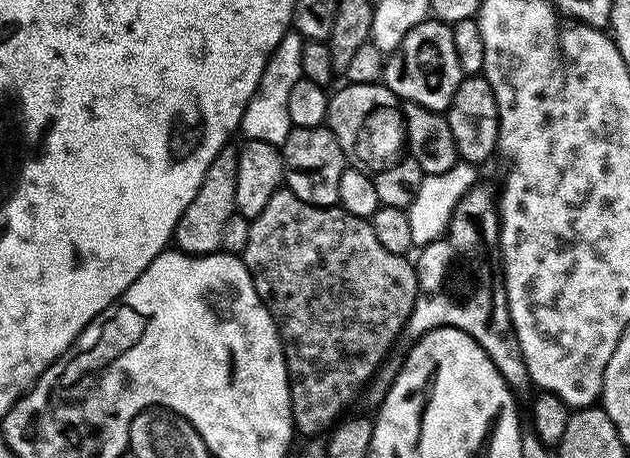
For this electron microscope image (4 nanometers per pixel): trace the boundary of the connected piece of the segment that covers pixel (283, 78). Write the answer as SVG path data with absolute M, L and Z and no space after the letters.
M290 30L283 37L283 41L279 41L279 45L274 51L269 52L269 60L263 69L263 77L259 77L259 85L255 89L255 93L251 97L251 101L247 105L247 109L241 118L240 134L245 134L246 140L254 139L255 141L267 141L268 143L276 143L278 145L285 142L290 133L291 124L287 117L287 100L291 94L291 88L295 86L295 81L302 79L301 62L303 61L303 40L298 31Z

